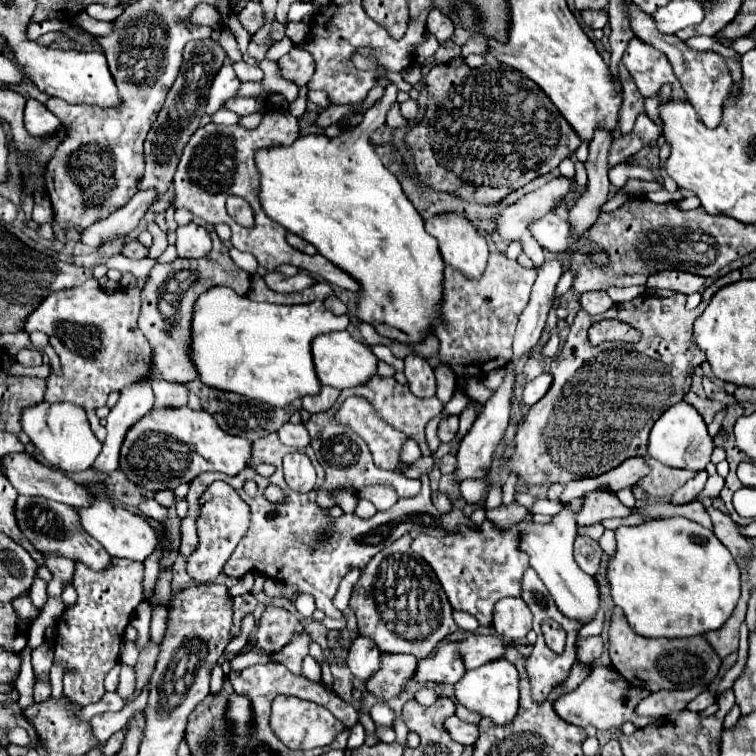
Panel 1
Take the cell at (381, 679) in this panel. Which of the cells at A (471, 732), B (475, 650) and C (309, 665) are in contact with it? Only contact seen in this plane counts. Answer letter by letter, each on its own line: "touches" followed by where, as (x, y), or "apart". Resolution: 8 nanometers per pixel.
A: apart
B: apart
C: apart

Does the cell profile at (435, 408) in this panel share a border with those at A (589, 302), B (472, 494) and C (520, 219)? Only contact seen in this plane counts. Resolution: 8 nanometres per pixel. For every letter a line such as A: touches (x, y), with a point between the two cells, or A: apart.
A: apart
B: apart
C: apart

